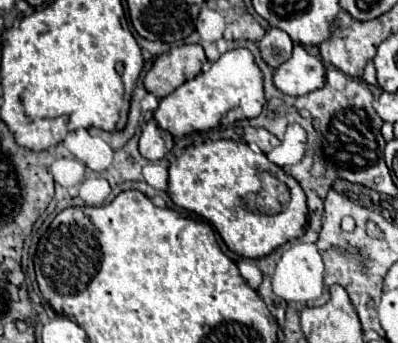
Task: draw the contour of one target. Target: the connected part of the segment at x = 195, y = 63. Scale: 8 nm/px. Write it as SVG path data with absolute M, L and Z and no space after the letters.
M182 45L172 47L168 53L162 53L150 71L144 77L144 87L156 97L162 99L178 89L184 81L196 77L202 71L206 61L202 45Z

